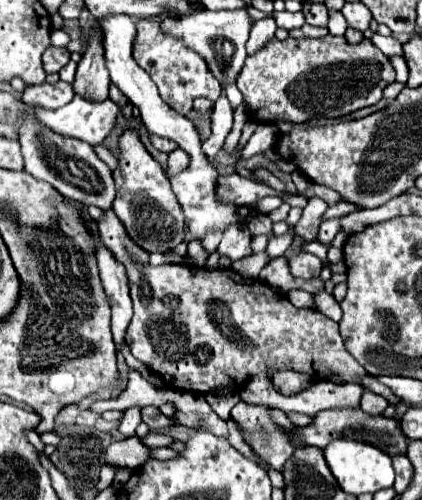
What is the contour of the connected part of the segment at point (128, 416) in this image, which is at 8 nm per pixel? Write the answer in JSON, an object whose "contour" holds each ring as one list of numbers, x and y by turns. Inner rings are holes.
{"contour":[[131,406,123,412,123,420,119,424,119,430,125,434,125,436,133,436,135,434,135,428,139,426,141,422,141,408,139,406]]}

